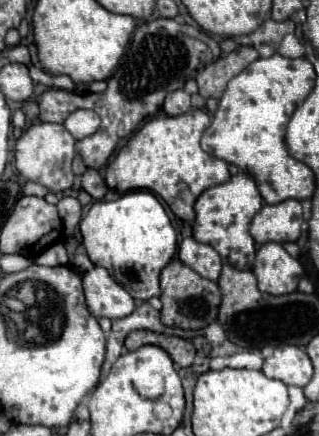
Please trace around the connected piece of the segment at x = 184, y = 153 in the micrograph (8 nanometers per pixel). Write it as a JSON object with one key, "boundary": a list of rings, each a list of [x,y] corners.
{"boundary":[[[191,109],[177,116],[161,114],[147,121],[107,165],[105,181],[109,189],[117,193],[147,189],[157,193],[179,219],[193,221],[193,205],[197,197],[205,189],[229,179],[227,163],[205,153],[199,145],[199,139],[207,127],[209,115],[203,109]]]}

